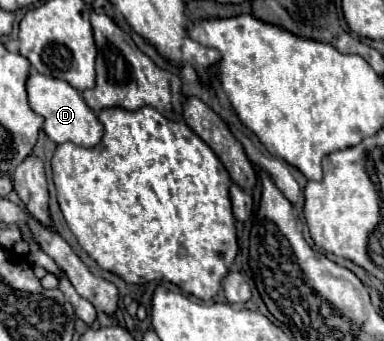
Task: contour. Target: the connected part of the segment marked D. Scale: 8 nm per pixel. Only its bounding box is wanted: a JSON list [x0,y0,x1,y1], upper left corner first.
[27,71,103,147]

